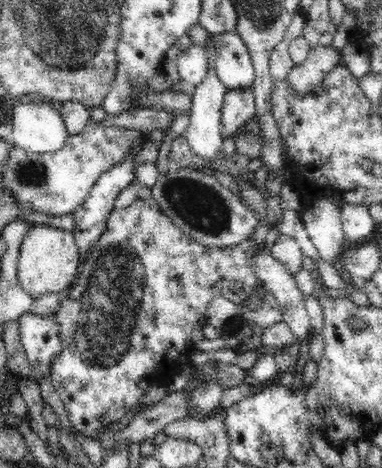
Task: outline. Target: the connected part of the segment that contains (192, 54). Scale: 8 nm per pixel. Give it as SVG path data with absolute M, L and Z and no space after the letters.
M192 44L183 50L176 60L178 75L183 85L190 90L195 89L207 75L209 60L207 60L205 46Z

